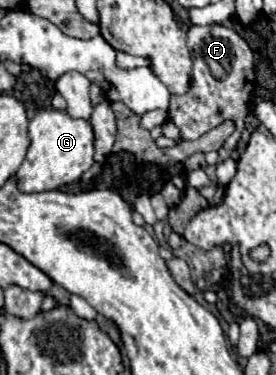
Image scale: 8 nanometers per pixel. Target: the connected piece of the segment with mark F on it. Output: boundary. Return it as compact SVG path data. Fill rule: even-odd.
M207 25L207 27L191 27L187 31L187 47L193 57L195 81L193 89L181 97L171 97L169 117L181 129L183 139L199 139L203 133L231 119L237 127L233 135L225 141L225 149L233 151L241 133L245 117L249 115L249 101L255 87L255 71L253 71L253 53L247 41L229 27L223 25Z

